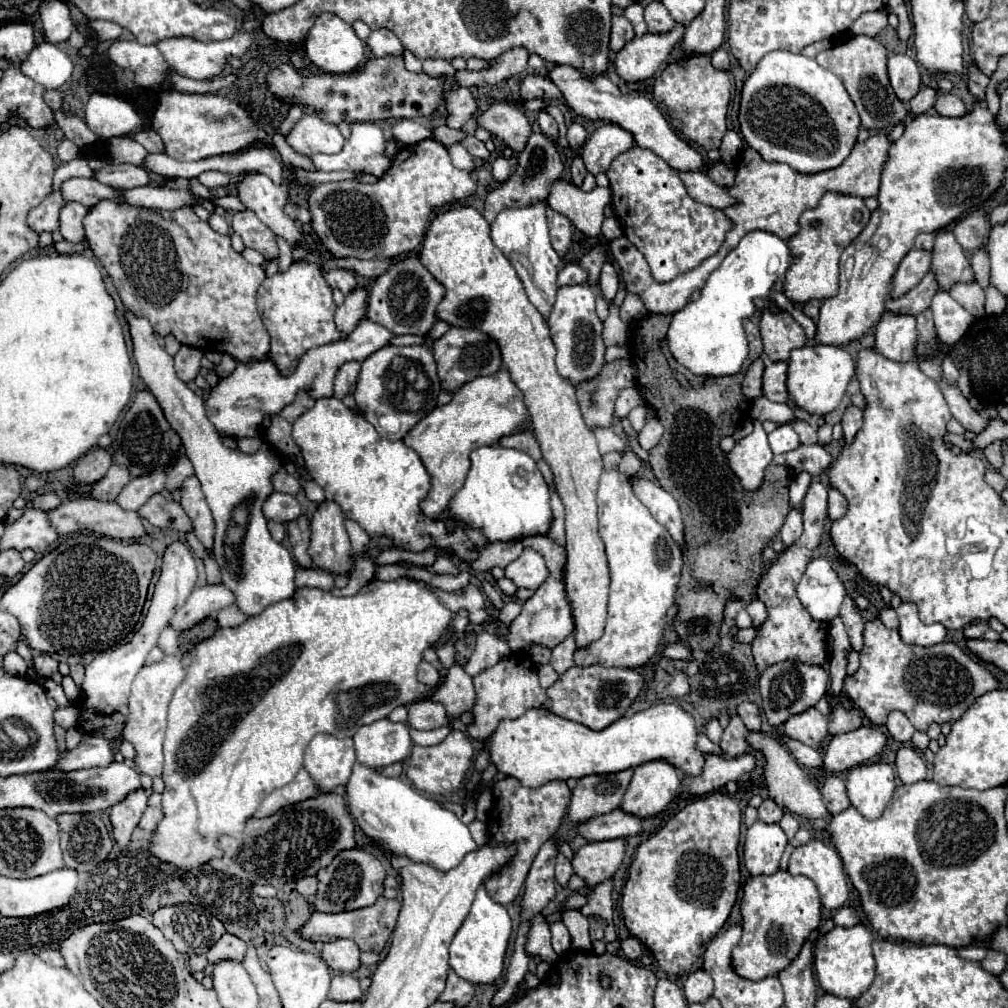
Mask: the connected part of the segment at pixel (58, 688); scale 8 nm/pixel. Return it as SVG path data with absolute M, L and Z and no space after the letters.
M46 679L44 689L46 689L46 695L48 695L48 697L52 697L52 699L56 701L56 705L58 705L58 707L62 707L62 705L70 705L70 701L66 699L66 695L64 695L64 691L62 691L62 685L60 685L60 683L54 683L52 679Z

